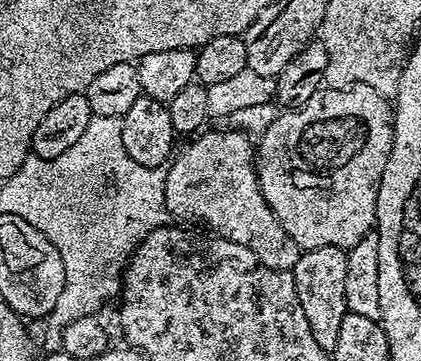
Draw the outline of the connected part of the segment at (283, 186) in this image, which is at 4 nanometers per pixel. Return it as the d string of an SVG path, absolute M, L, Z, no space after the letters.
M352 84L349 88L326 88L322 87L311 99L302 106L285 110L280 113L265 128L261 136L261 144L255 148L255 163L257 165L257 181L261 187L261 193L265 201L271 206L275 218L283 226L283 230L289 237L302 248L322 248L323 246L335 246L346 250L353 248L357 242L368 232L374 231L377 223L377 195L379 194L379 182L383 178L383 170L387 166L387 158L393 149L393 108L390 101L380 96L371 86Z

